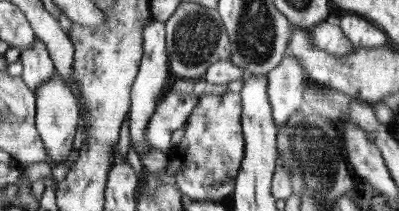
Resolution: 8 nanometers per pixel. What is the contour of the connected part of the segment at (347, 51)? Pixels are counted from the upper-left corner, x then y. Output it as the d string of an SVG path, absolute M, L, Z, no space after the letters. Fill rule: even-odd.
M338 19L320 23L318 27L309 30L309 35L315 48L333 56L350 55L355 48L346 34L342 32Z

